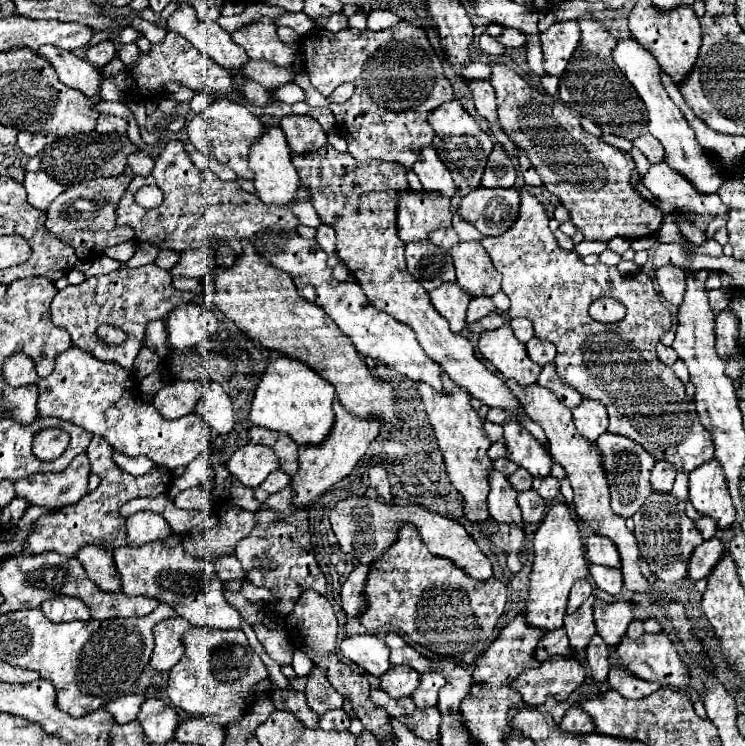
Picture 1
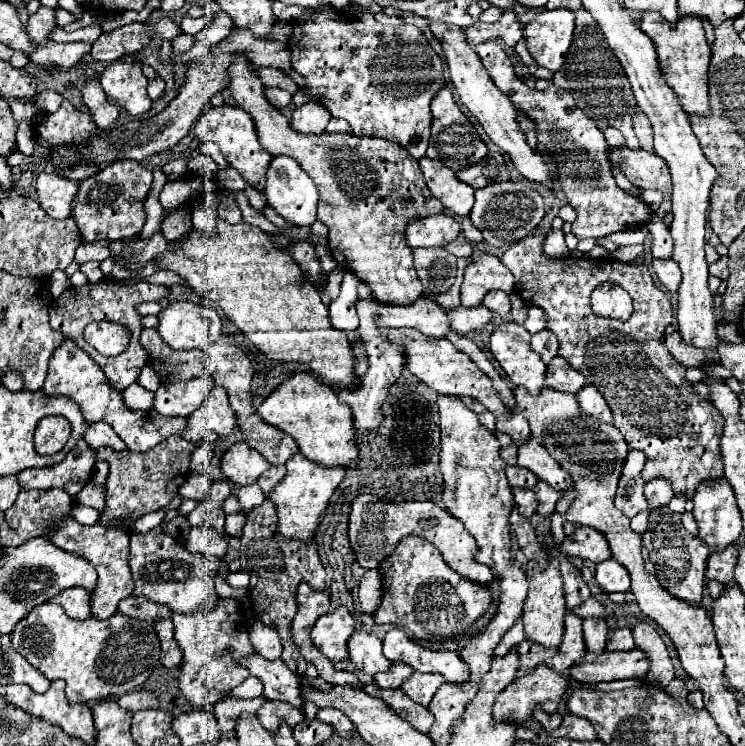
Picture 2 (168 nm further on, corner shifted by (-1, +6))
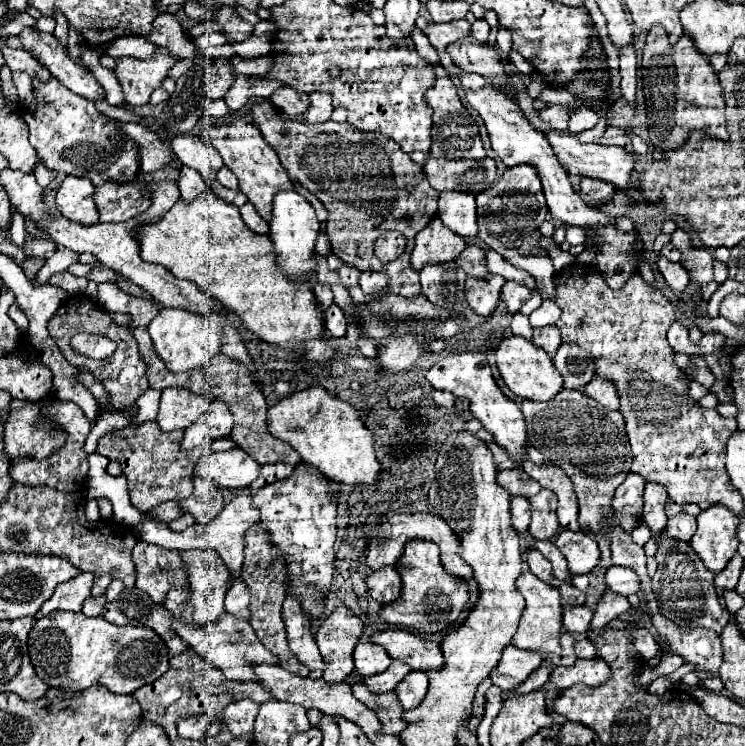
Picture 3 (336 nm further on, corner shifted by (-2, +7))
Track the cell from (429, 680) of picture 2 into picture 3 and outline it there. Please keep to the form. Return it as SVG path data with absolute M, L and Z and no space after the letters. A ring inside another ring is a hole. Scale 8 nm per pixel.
M409 672L409 676L405 676L405 680L401 680L401 684L397 684L395 688L395 694L403 710L411 710L417 704L421 704L421 700L425 698L427 686L429 686L429 680L425 672Z

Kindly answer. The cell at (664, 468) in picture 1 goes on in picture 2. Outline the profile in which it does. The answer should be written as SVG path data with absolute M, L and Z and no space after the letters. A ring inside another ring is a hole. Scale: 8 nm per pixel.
M654 477L646 483L644 495L648 499L648 509L658 509L670 503L670 499L674 497L674 489L672 489L672 483L666 481L664 477Z

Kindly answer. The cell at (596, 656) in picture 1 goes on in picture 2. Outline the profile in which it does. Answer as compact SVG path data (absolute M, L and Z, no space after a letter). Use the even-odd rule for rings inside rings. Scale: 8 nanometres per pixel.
M584 619L582 623L582 631L584 631L584 641L586 641L586 649L600 655L606 651L606 637L608 637L608 625L604 619Z

